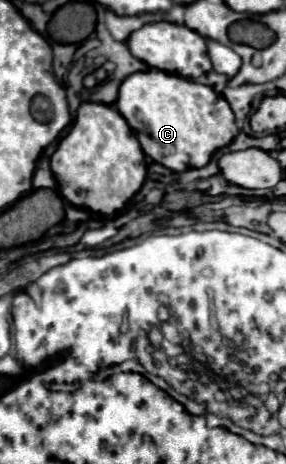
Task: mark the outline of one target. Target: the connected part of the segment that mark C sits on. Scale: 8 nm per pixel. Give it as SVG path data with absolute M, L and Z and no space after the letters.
M155 68L123 80L117 110L133 128L143 152L175 172L205 166L215 150L225 148L237 136L235 114L221 94L211 86Z

